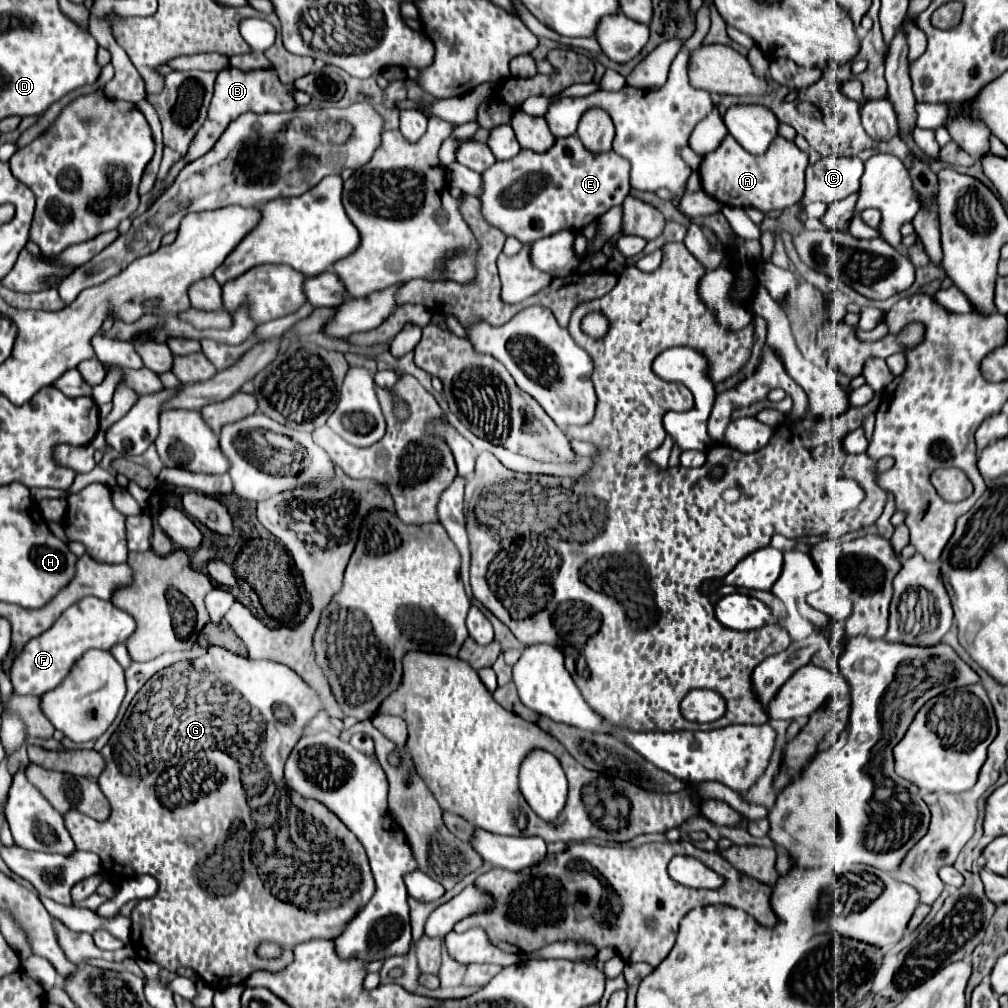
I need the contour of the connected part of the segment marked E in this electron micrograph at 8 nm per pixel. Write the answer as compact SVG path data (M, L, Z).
M569 135L567 139L555 139L555 147L545 153L535 151L519 151L515 159L509 161L497 161L487 171L481 173L483 179L483 195L479 195L481 201L481 215L503 231L505 235L517 237L521 243L533 243L541 237L553 235L563 229L583 229L591 221L599 219L603 213L607 213L611 207L621 205L623 199L629 195L629 163L627 159L615 155L615 151L607 151L603 155L595 155L593 151L587 151L583 143L579 143L577 135Z

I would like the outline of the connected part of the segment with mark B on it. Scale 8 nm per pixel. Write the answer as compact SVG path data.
M227 67L217 75L217 83L215 83L215 93L211 99L211 107L207 111L207 119L203 123L203 127L195 133L195 139L191 139L191 147L187 149L187 155L181 157L167 173L161 191L151 199L151 203L163 193L167 191L167 187L171 187L171 183L175 181L177 173L189 165L191 161L195 161L197 157L203 157L221 137L221 133L227 129L227 125L237 119L243 113L279 113L279 111L293 111L297 109L297 103L293 99L293 85L283 85L277 77L277 73L273 69L253 69L253 71L241 71L235 67Z

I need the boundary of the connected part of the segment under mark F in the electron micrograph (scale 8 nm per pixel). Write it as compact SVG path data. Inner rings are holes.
M89 595L87 599L79 599L73 603L63 617L59 617L45 633L31 639L23 653L15 659L11 667L11 681L13 691L19 695L43 695L49 689L55 689L65 675L71 671L73 663L87 651L87 649L105 649L109 651L115 643L125 643L127 637L135 631L135 621L129 613L115 607L111 601L95 599Z

